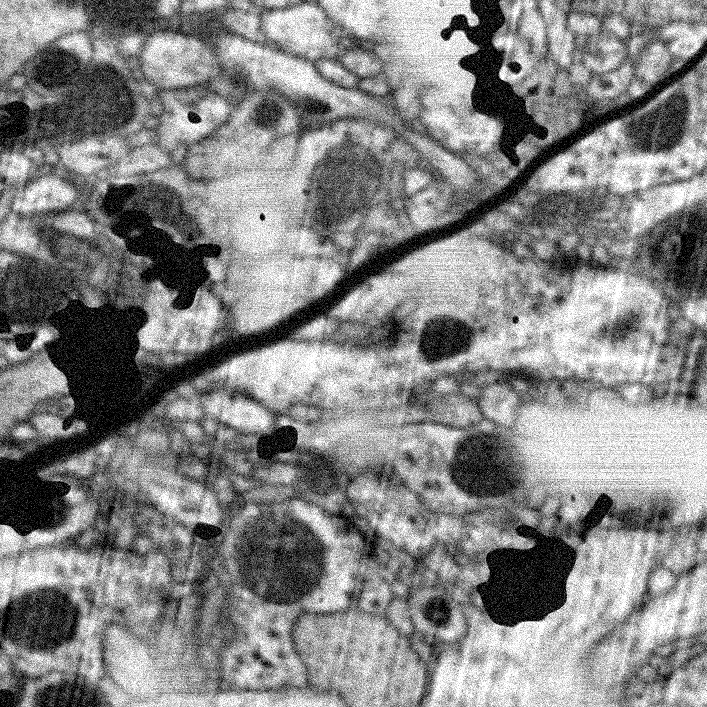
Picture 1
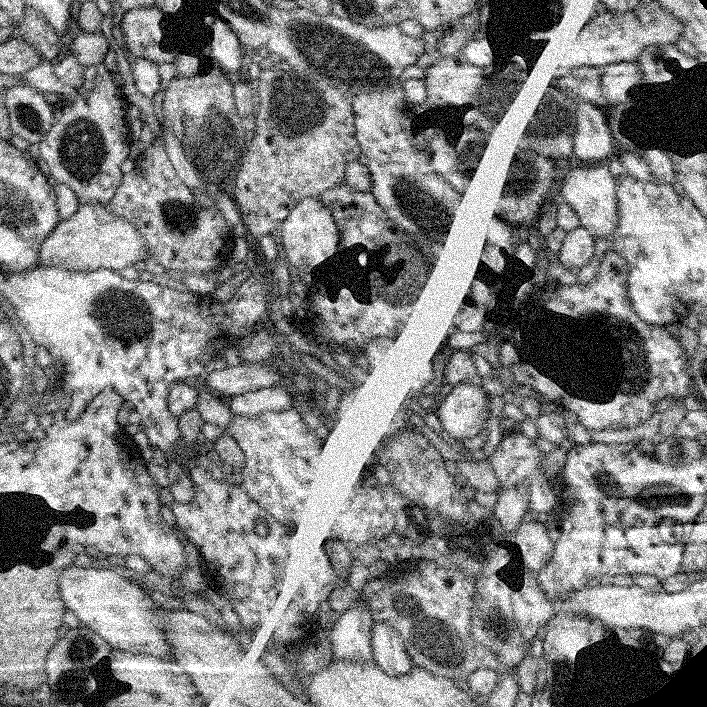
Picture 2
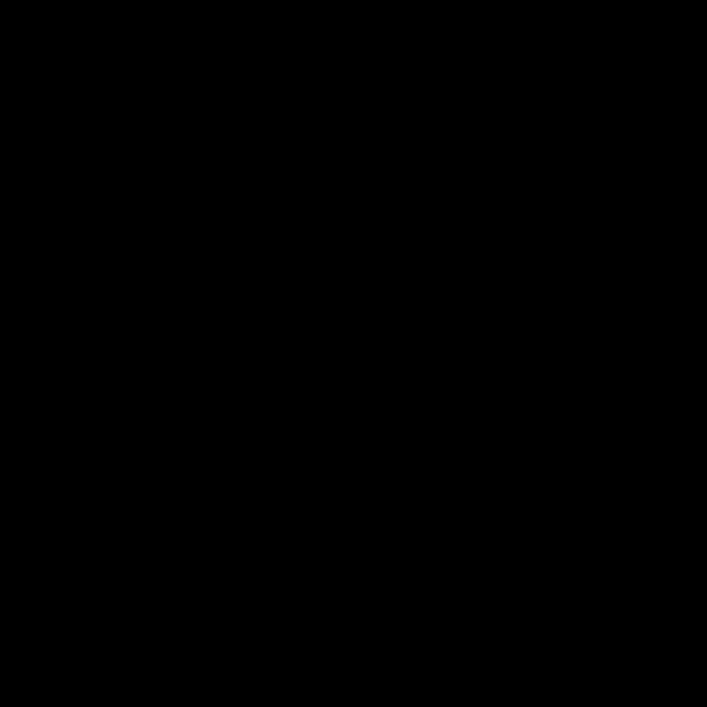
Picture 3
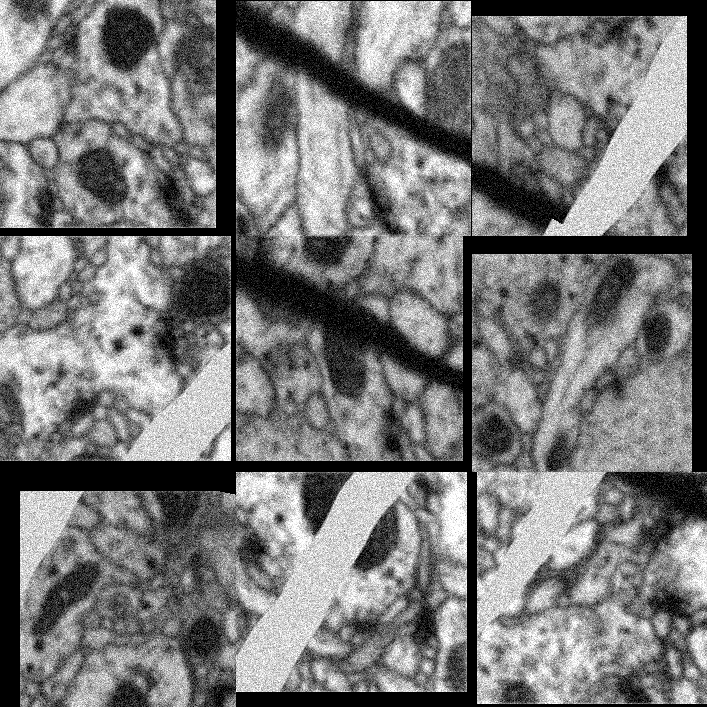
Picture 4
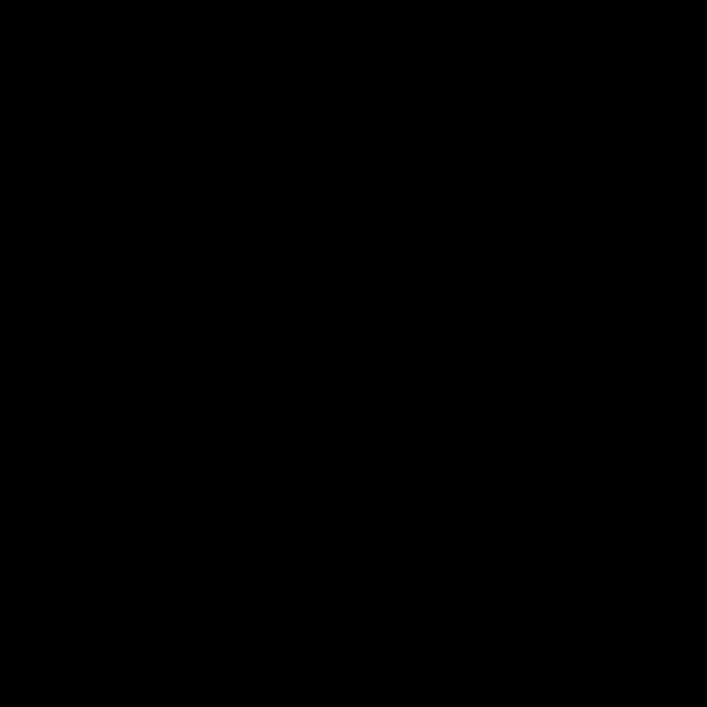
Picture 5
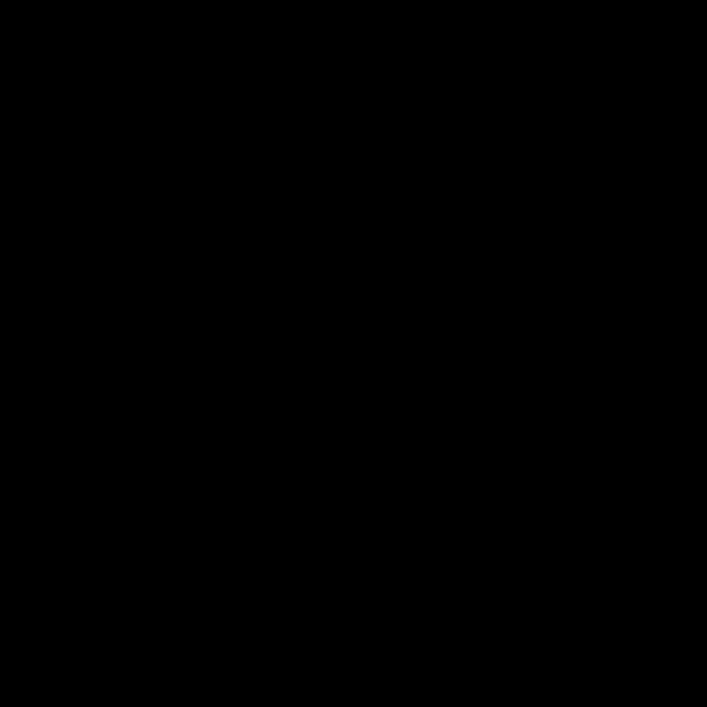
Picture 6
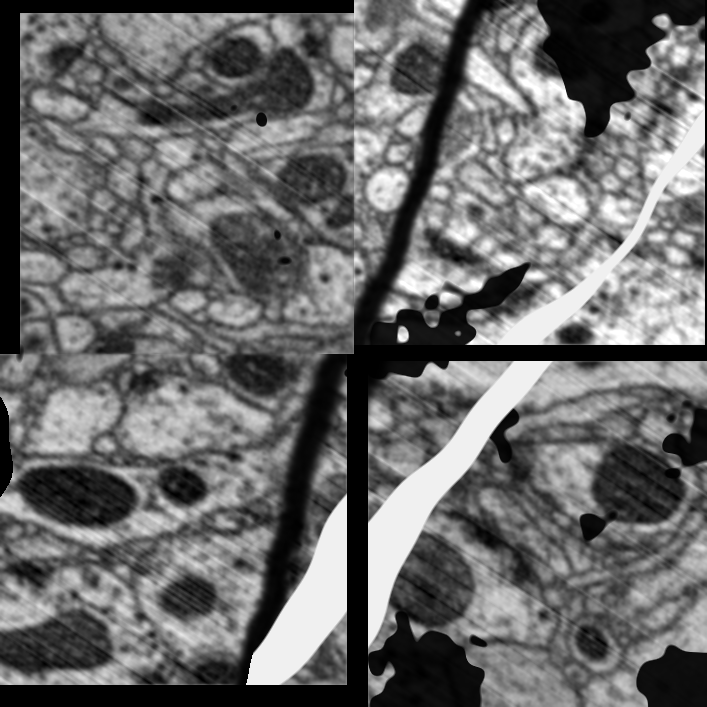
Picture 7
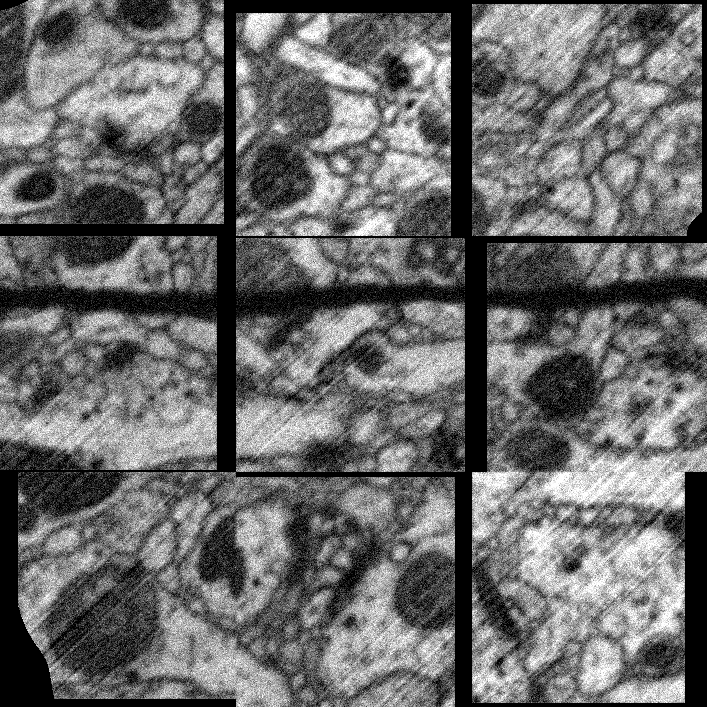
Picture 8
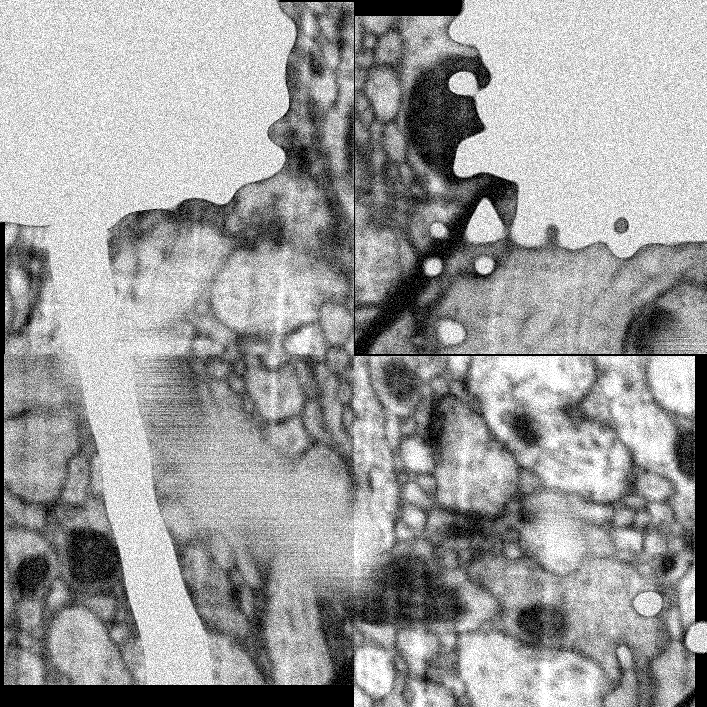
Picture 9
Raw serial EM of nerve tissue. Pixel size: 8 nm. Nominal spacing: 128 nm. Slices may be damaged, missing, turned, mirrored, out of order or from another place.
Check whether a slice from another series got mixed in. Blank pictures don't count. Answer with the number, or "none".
9

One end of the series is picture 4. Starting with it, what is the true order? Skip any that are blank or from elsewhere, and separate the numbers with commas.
4, 2, 8, 7, 1

